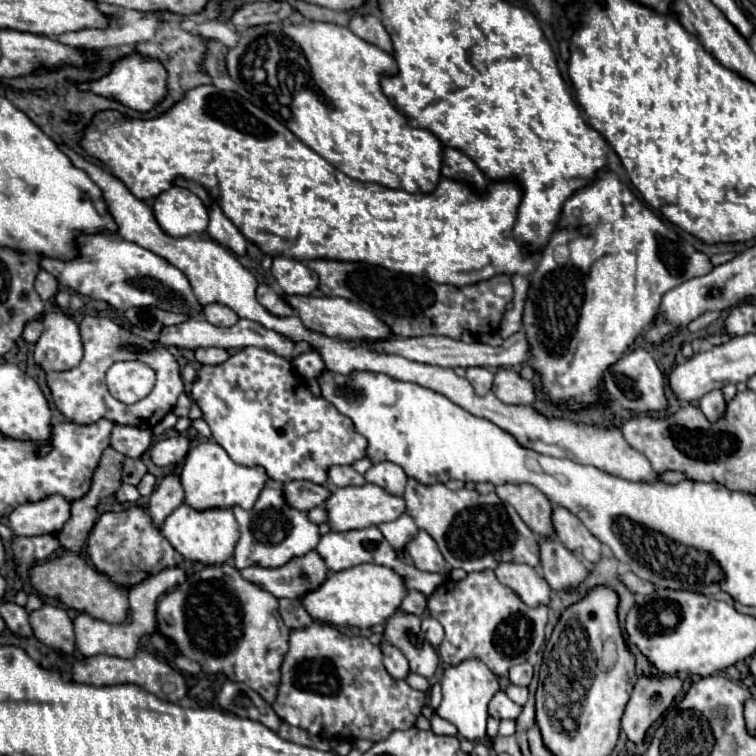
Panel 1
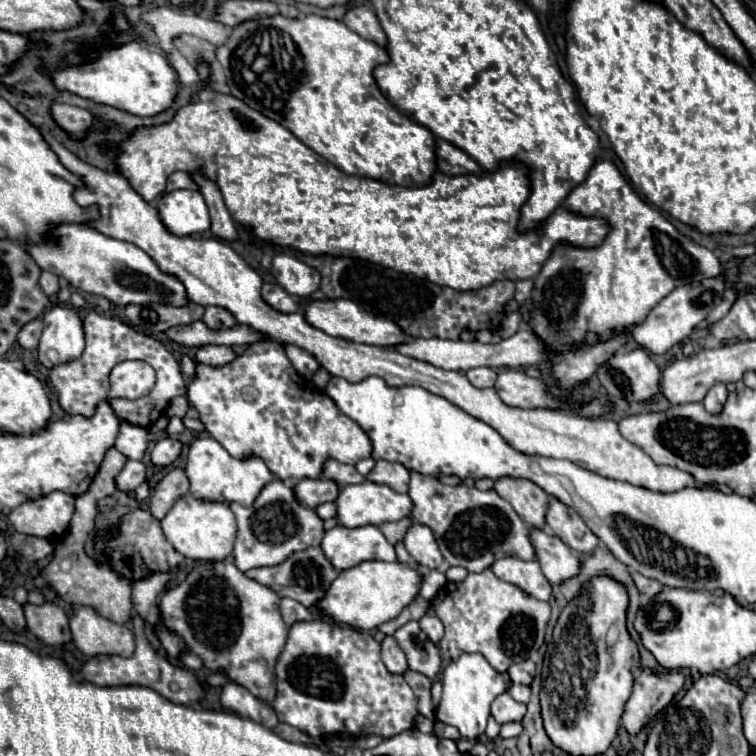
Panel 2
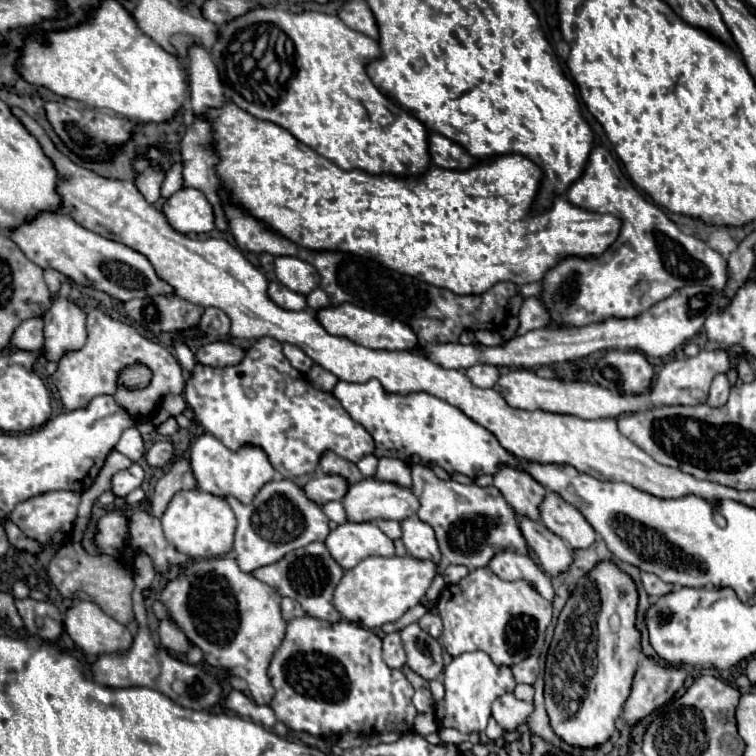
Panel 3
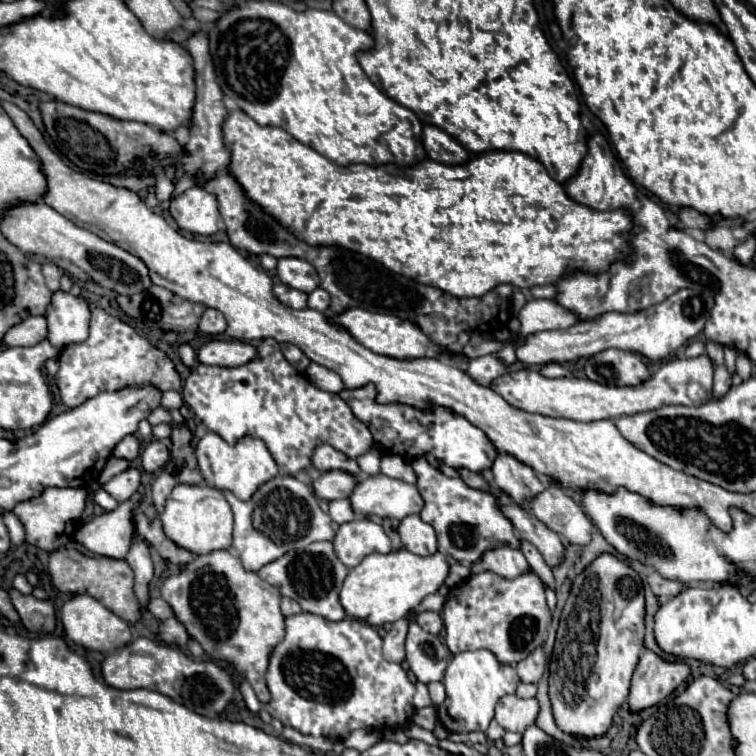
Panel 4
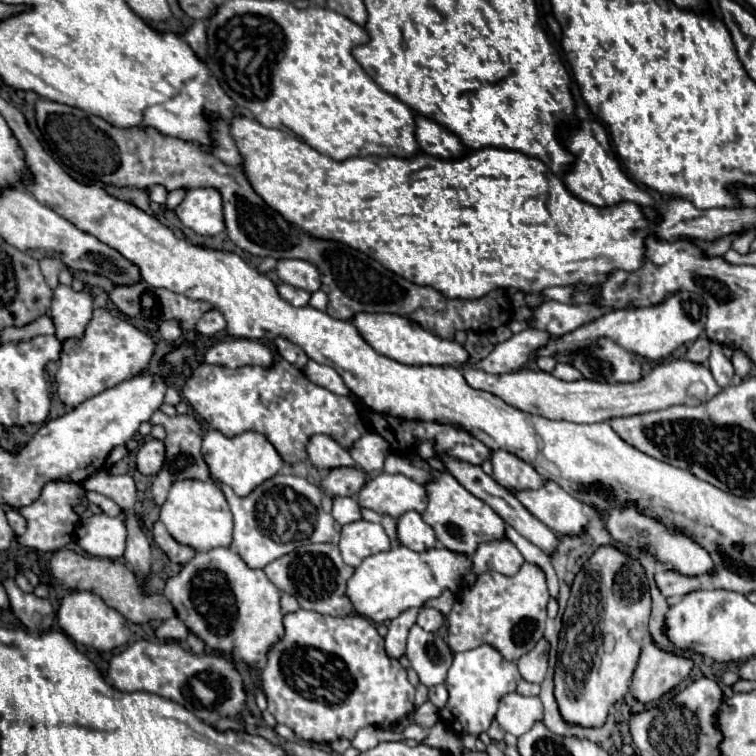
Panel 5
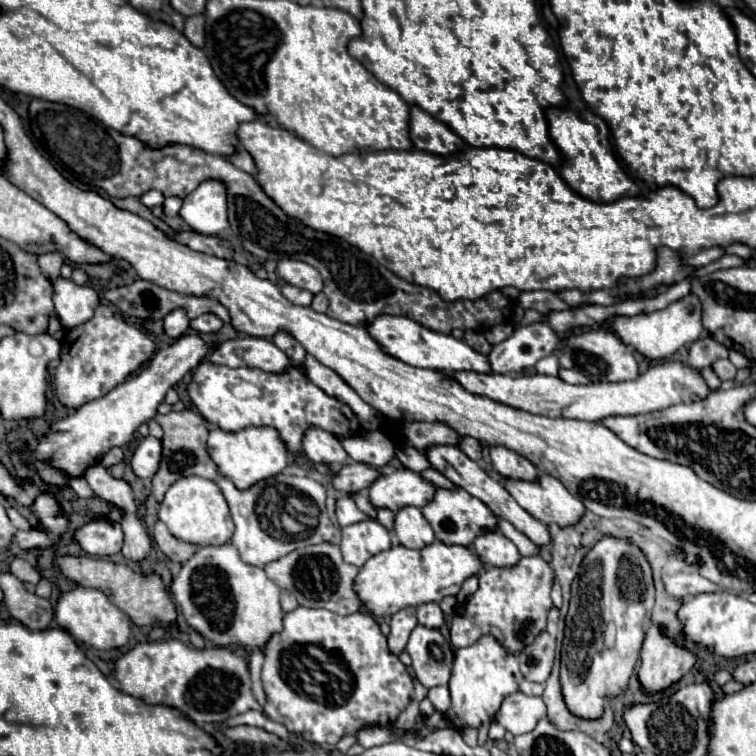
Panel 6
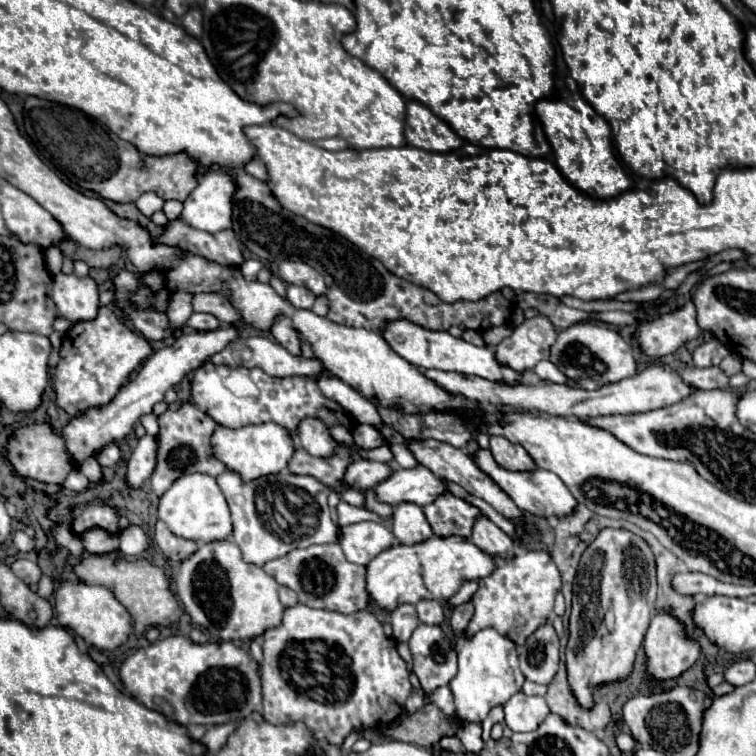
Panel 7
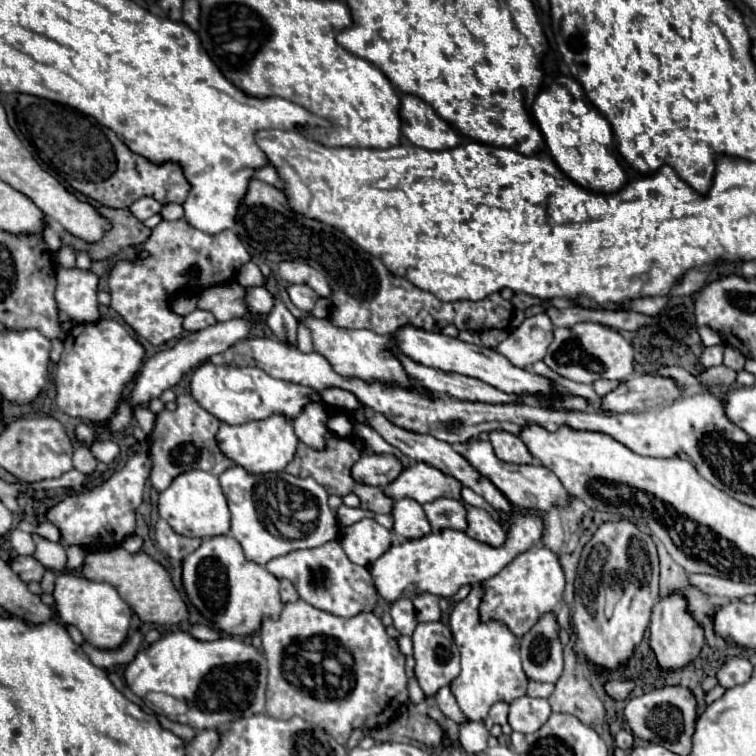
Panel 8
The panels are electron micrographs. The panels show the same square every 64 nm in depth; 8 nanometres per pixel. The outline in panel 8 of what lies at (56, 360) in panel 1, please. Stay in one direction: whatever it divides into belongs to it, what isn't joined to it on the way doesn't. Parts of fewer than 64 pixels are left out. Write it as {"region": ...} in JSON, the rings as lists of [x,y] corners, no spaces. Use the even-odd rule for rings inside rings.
{"region":[[[58,268],[56,272],[58,288],[56,302],[62,312],[66,312],[76,322],[96,322],[98,312],[98,276],[92,270],[80,268]]]}

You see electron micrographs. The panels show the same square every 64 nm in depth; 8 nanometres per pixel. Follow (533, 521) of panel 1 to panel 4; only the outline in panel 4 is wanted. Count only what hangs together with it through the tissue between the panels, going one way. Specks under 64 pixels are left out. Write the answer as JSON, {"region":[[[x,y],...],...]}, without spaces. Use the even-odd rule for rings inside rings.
{"region":[[[500,452],[492,464],[494,472],[494,484],[506,492],[516,504],[524,504],[524,500],[532,498],[534,494],[544,490],[544,484],[540,482],[538,474],[516,460],[514,456]]]}

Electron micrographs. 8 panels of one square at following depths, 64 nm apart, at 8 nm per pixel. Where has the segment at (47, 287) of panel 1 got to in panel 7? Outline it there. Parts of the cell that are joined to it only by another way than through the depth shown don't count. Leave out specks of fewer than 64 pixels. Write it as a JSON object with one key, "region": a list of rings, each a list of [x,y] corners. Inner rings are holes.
{"region":[[[52,246],[44,254],[46,254],[46,266],[48,266],[48,270],[52,274],[58,274],[60,268],[62,268],[62,252],[60,252],[60,248]]]}

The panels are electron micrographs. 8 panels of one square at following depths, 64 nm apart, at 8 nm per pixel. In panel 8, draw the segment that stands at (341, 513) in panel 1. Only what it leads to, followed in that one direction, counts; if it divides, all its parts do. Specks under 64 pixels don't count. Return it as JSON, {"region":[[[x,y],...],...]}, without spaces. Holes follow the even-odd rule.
{"region":[[[420,462],[406,468],[392,484],[384,488],[384,492],[394,500],[408,496],[420,504],[432,502],[434,498],[460,500],[462,482],[458,482],[454,476],[448,476],[434,466]]]}

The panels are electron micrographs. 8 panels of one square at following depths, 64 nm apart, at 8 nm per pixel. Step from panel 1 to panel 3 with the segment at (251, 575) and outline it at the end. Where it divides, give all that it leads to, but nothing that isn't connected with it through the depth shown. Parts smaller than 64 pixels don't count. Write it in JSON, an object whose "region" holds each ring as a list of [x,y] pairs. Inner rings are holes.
{"region":[[[312,542],[306,548],[292,550],[282,560],[262,566],[262,568],[254,570],[252,574],[258,580],[272,586],[280,596],[288,596],[288,598],[300,602],[300,606],[304,608],[304,612],[308,616],[314,616],[314,618],[320,618],[326,622],[340,622],[342,620],[340,612],[332,604],[332,598],[334,598],[334,590],[336,590],[338,582],[344,576],[344,568],[332,558],[332,554],[324,542]]]}

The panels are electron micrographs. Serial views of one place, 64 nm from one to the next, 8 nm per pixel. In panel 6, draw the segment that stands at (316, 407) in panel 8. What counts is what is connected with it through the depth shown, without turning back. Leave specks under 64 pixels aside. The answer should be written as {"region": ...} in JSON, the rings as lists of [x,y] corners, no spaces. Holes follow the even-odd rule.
{"region":[[[308,428],[302,440],[302,450],[312,462],[326,462],[332,466],[340,466],[348,462],[348,454],[342,450],[338,438],[322,428]]]}

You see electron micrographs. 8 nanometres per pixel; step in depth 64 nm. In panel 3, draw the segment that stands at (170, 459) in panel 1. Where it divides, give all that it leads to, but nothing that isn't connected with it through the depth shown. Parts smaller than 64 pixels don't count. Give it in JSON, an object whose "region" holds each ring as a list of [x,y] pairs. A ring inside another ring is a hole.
{"region":[[[166,440],[154,442],[146,452],[146,462],[148,466],[154,466],[154,468],[162,468],[164,464],[170,462],[170,458],[172,458],[172,446]]]}

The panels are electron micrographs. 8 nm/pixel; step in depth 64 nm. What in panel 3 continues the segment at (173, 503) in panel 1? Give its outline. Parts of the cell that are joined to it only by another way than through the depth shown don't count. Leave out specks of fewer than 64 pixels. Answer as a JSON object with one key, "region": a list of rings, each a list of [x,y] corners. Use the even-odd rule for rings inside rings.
{"region":[[[176,460],[168,466],[164,476],[154,486],[154,498],[152,498],[152,514],[160,518],[172,498],[178,490],[192,490],[196,488],[196,478],[192,474],[192,466],[188,460]]]}

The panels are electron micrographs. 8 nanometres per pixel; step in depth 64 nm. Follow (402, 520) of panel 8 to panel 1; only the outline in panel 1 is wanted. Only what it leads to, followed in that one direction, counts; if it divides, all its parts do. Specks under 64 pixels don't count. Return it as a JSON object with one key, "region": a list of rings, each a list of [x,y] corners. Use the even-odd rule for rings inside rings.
{"region":[[[418,530],[418,534],[406,544],[406,552],[412,556],[418,570],[442,572],[446,566],[446,560],[442,558],[434,538],[426,530]]]}

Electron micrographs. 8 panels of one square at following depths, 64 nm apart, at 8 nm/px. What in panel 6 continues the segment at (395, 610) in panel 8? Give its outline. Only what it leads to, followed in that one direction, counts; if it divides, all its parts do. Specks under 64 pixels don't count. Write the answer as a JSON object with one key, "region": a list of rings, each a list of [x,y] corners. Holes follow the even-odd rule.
{"region":[[[408,606],[398,610],[392,620],[390,620],[390,636],[388,636],[388,646],[394,654],[400,654],[406,648],[406,642],[410,638],[410,632],[416,628],[416,608]]]}

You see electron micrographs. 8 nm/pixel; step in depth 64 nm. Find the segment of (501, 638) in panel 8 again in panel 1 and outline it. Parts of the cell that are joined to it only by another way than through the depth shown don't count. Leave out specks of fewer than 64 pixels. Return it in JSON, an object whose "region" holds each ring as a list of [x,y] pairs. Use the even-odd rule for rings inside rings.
{"region":[[[478,658],[462,660],[458,666],[448,666],[440,680],[442,686],[442,704],[436,708],[436,714],[458,728],[458,734],[470,742],[478,742],[486,736],[488,720],[488,702],[500,690],[498,676]]]}

